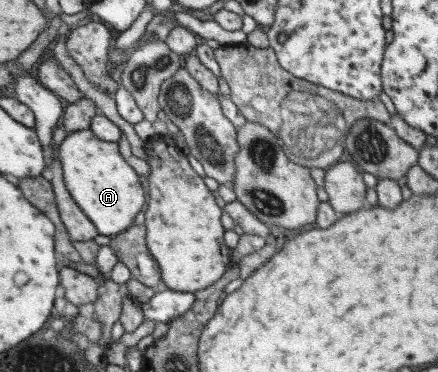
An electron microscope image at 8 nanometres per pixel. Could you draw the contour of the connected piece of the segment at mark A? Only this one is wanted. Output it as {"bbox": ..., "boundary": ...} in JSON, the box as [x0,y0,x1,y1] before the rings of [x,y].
{"bbox":[58,129,143,235],"boundary":[[[87,129],[68,133],[58,145],[58,160],[61,164],[64,186],[79,209],[93,223],[99,235],[117,235],[133,224],[133,217],[143,205],[143,189],[135,171],[123,160],[117,150],[117,142],[101,141]]]}

